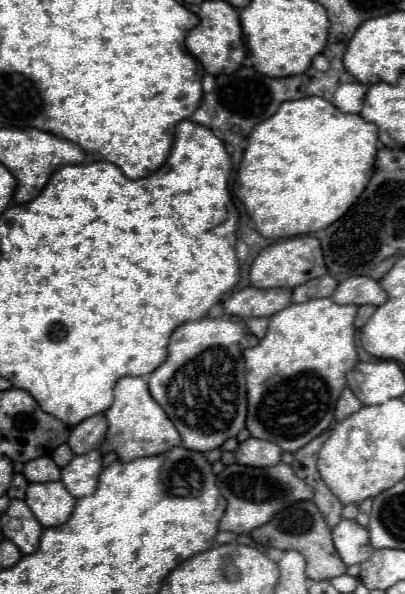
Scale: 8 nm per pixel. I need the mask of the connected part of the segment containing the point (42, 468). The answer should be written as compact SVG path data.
M37 457L29 463L25 463L23 475L27 481L59 481L61 479L61 469L53 463L51 457Z

